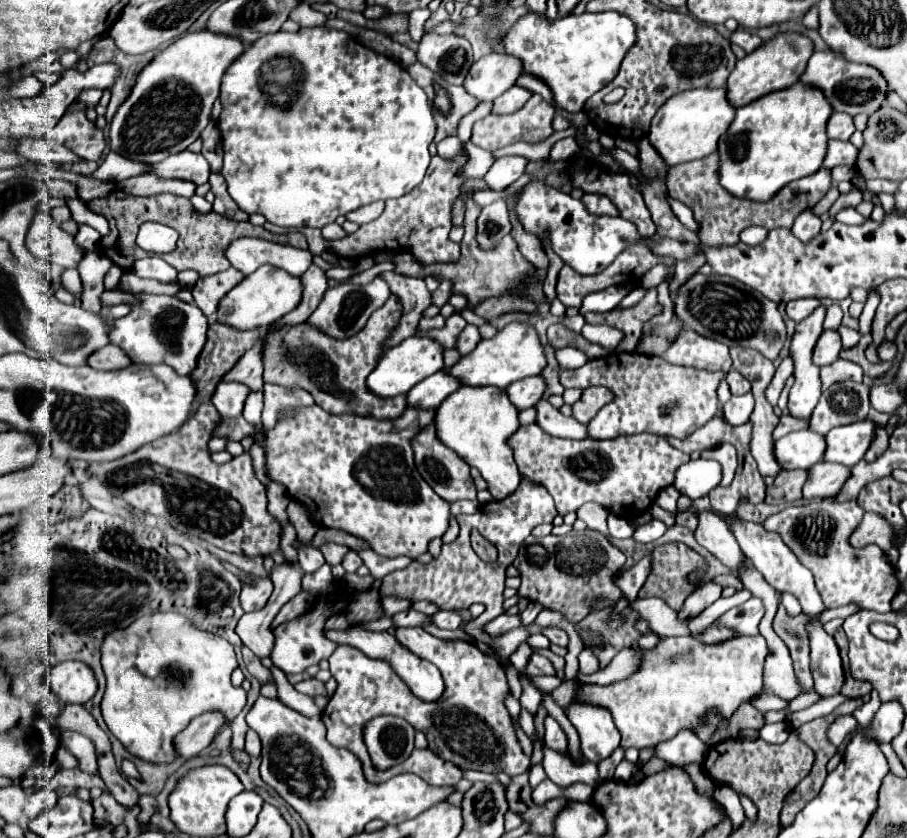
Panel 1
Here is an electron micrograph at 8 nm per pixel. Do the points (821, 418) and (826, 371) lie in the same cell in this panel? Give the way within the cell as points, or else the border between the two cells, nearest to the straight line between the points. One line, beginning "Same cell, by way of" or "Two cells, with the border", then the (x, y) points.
Two cells, with the border (823, 390), (828, 390), (833, 384), (844, 382), (845, 380), (853, 380), (854, 382), (859, 382), (860, 384), (861, 382), (863, 382)

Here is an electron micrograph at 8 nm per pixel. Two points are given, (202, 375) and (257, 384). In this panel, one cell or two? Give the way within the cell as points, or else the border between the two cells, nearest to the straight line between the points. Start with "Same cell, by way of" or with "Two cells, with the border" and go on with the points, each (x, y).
Two cells, with the border (222, 381), (223, 376), (233, 368), (237, 360), (245, 352), (254, 348), (255, 344), (261, 340)

